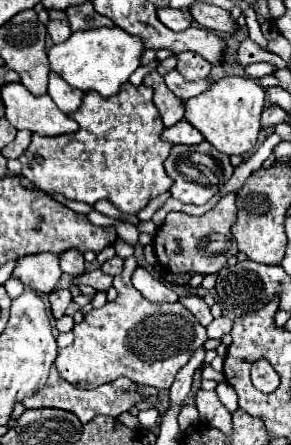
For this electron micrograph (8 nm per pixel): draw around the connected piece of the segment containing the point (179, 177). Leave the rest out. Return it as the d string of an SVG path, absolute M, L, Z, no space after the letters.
M202 142L196 146L172 146L170 156L164 162L168 176L174 180L170 192L172 198L186 202L186 204L206 204L210 198L218 194L218 190L230 180L232 164L230 158L218 152L210 142Z

